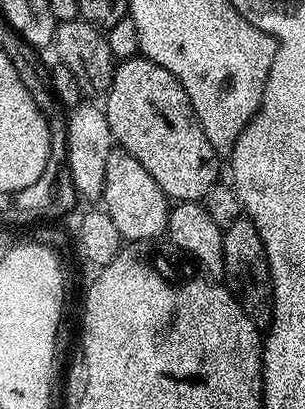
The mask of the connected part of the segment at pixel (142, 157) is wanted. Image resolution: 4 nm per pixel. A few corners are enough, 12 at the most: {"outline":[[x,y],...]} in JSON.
{"outline":[[118,61],[103,109],[114,143],[174,203],[218,185],[179,80]]}

